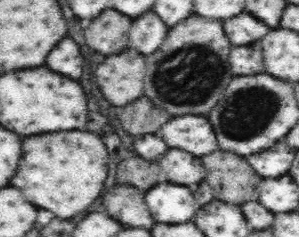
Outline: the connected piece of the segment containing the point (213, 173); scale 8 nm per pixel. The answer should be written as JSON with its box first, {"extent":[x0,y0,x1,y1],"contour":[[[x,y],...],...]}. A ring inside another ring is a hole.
{"extent":[202,151,262,205],"contour":[[[214,151],[202,157],[202,163],[206,167],[206,181],[212,185],[216,199],[226,203],[240,205],[250,201],[248,189],[252,193],[256,183],[262,179],[252,171],[246,159],[230,151]],[[246,167],[250,167],[250,171]]]}

